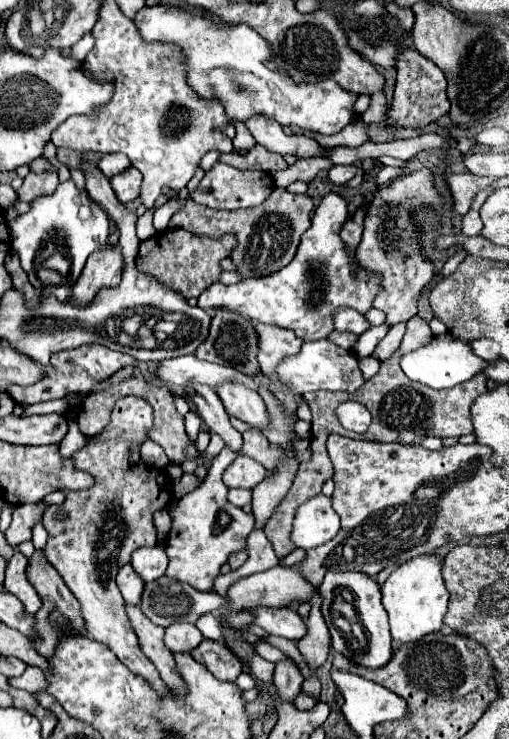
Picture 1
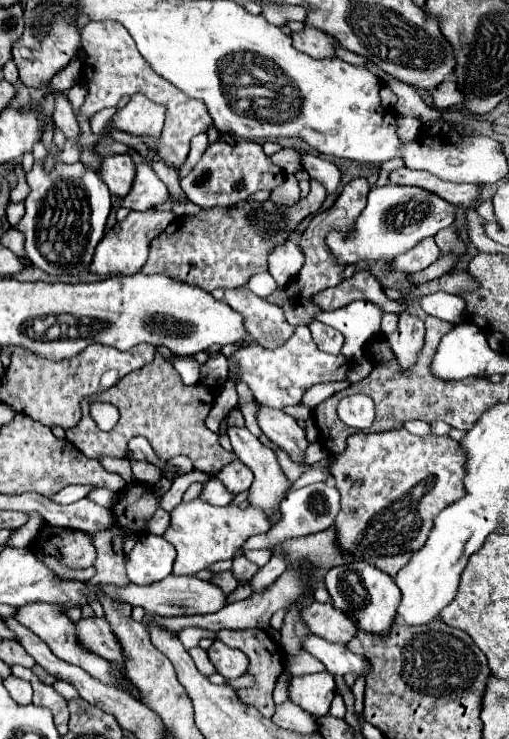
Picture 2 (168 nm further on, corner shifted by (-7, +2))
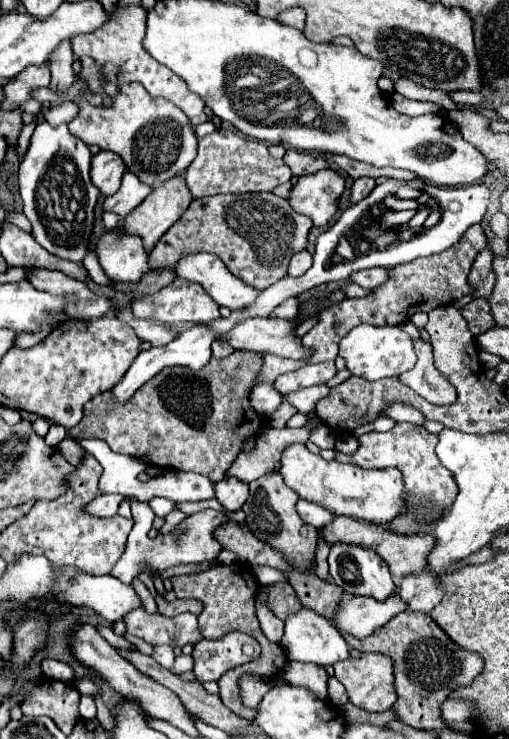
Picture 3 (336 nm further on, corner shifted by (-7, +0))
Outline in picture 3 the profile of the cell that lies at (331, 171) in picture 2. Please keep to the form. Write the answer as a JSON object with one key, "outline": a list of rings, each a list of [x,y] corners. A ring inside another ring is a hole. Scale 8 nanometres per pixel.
{"outline":[[[333,169],[303,175],[289,191],[289,205],[293,211],[307,215],[315,227],[327,225],[337,213],[339,197],[345,191],[345,179]]]}

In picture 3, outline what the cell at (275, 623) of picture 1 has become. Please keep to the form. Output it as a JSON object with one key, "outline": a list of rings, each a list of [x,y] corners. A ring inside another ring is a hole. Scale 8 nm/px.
{"outline":[[[397,591],[385,599],[385,603],[377,603],[377,599],[369,597],[351,597],[339,605],[335,627],[341,633],[351,633],[353,637],[361,639],[405,609],[405,601]]]}

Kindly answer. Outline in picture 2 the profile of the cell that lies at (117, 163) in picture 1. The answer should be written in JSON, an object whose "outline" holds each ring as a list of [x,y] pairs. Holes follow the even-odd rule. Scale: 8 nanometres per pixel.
{"outline":[[[106,108],[91,117],[90,126],[91,130],[96,136],[101,136],[102,139],[106,138],[108,135],[105,131],[107,124],[110,122],[111,117],[116,113],[117,108]]]}

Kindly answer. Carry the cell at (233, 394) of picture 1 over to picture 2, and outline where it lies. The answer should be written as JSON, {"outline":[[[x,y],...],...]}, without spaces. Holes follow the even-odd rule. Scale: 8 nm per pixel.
{"outline":[[[257,403],[257,423],[273,443],[287,451],[293,461],[301,463],[303,451],[309,445],[309,441],[305,437],[305,431],[297,425],[297,421],[291,415],[287,415],[281,409]]]}

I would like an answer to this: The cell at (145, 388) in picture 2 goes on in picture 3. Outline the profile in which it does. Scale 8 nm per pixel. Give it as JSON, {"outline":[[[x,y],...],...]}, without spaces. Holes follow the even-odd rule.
{"outline":[[[235,351],[233,355],[223,359],[211,357],[211,361],[201,371],[189,371],[187,367],[165,367],[163,371],[159,371],[159,375],[149,379],[125,405],[113,405],[113,397],[109,393],[101,393],[91,399],[85,405],[85,417],[77,427],[69,429],[69,435],[103,439],[115,453],[131,455],[145,461],[147,465],[155,465],[161,469],[201,473],[217,483],[233,465],[237,453],[241,451],[241,443],[245,443],[245,439],[255,439],[267,423],[267,417],[257,413],[251,407],[249,399],[253,387],[259,383],[261,367],[263,357],[245,351]]]}

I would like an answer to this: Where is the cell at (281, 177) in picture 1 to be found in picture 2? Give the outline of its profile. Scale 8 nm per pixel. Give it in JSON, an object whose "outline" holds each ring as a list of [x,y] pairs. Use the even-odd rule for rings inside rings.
{"outline":[[[310,179],[309,195],[295,207],[273,207],[269,201],[261,205],[241,201],[231,213],[225,207],[213,207],[203,209],[197,215],[177,217],[157,239],[151,241],[149,259],[141,271],[169,273],[171,277],[197,285],[203,291],[241,287],[253,273],[267,271],[267,253],[285,243],[297,225],[321,207],[325,197],[325,187],[319,181]]]}

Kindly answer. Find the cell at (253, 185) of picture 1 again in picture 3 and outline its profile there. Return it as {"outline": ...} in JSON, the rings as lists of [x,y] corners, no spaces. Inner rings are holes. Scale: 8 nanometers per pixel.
{"outline":[[[217,129],[215,133],[199,139],[199,151],[185,171],[185,181],[193,197],[209,197],[219,193],[249,193],[273,191],[277,185],[291,179],[291,171],[283,159],[271,157],[261,141],[241,137],[231,129]]]}

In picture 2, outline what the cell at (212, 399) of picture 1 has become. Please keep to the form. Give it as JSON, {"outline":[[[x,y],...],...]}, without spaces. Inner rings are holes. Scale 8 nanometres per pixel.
{"outline":[[[227,427],[227,435],[231,437],[235,455],[255,475],[255,481],[249,489],[249,503],[261,507],[265,513],[273,511],[279,505],[283,493],[291,487],[277,463],[275,453],[257,437],[253,437],[247,427]]]}

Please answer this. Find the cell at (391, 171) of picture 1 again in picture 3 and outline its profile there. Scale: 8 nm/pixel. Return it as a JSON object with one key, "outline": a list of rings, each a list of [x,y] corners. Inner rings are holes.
{"outline":[[[371,177],[355,179],[355,183],[353,183],[353,187],[351,187],[351,201],[357,203],[357,201],[365,199],[365,197],[373,191],[373,187],[375,187],[375,179],[371,179]]]}

